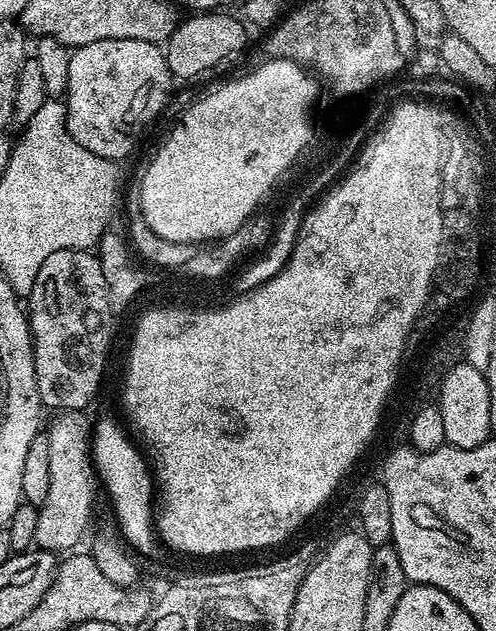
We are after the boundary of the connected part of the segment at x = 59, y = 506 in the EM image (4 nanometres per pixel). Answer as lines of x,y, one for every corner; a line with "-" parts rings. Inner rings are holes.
82,410
58,412
48,429
48,498
38,508
34,544
55,554
66,554
77,549
74,547
81,542
86,523
90,520
90,511
94,508
96,475
91,460
92,420
86,415

